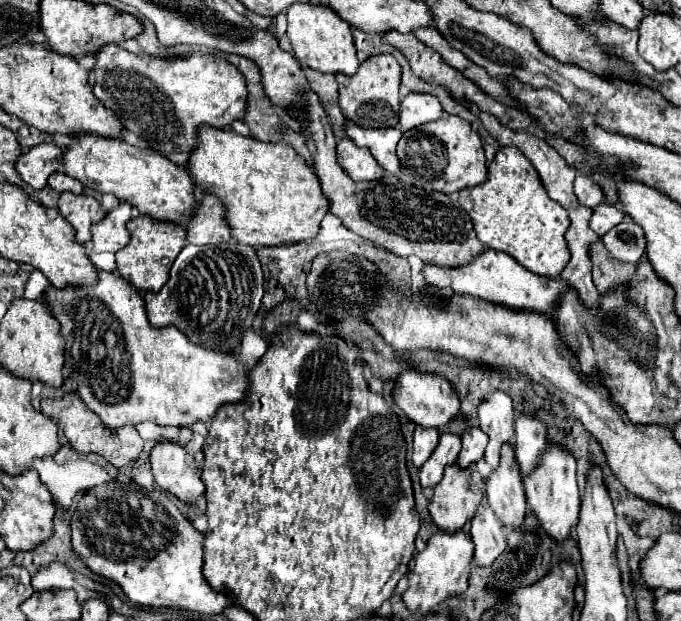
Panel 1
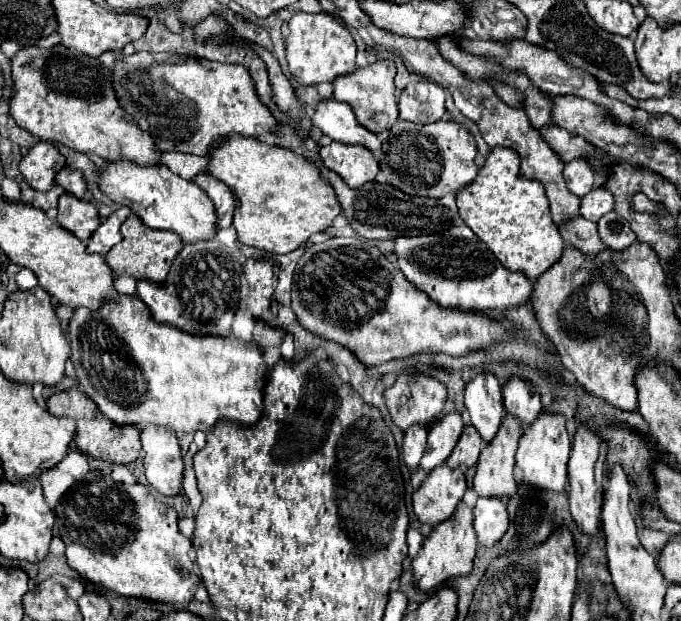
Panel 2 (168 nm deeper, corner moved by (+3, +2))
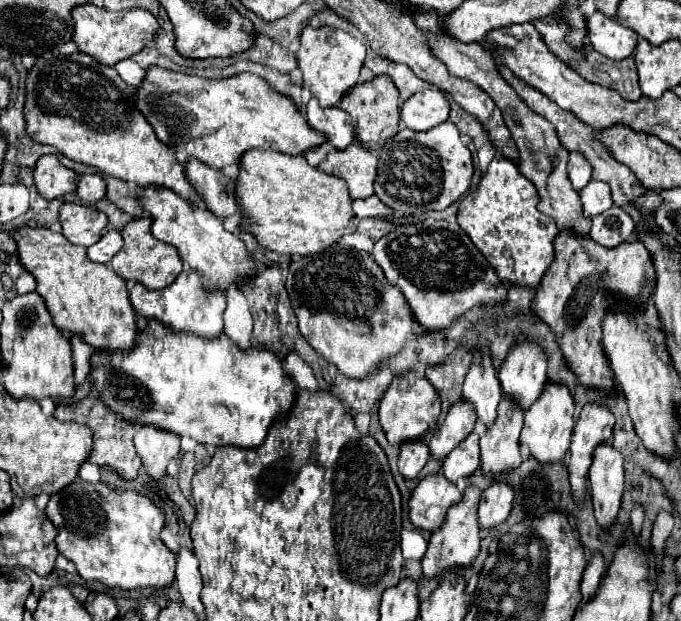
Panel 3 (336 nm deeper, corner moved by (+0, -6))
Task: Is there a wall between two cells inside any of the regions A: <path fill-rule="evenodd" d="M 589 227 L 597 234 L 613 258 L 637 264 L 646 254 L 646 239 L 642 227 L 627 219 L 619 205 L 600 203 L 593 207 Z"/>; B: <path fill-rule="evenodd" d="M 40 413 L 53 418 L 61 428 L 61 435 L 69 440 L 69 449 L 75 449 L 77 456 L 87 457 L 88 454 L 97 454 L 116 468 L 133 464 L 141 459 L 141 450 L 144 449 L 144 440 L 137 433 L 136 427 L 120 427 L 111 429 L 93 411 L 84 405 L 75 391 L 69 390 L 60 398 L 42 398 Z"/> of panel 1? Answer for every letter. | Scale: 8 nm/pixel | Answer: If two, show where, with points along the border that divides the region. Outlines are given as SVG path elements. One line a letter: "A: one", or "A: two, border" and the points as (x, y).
A: two, border (626, 219), (609, 228), (600, 237)
B: one

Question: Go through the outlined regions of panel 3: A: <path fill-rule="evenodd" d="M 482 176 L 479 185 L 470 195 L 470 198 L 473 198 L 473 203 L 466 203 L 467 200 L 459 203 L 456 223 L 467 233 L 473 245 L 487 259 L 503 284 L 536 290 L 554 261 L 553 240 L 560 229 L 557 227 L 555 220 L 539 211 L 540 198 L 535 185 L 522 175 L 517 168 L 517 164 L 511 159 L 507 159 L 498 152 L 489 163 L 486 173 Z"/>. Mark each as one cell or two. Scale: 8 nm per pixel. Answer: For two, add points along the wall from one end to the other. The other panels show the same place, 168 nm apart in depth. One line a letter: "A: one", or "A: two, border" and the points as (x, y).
A: one

